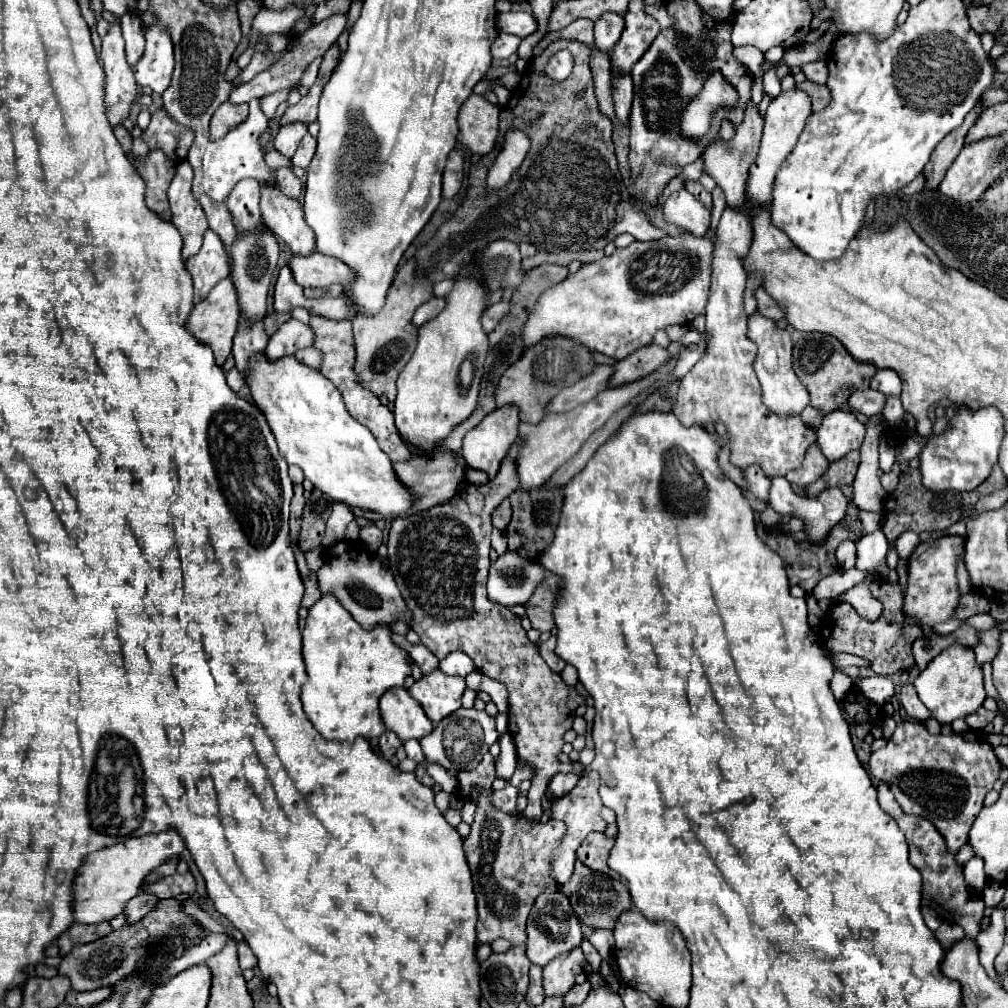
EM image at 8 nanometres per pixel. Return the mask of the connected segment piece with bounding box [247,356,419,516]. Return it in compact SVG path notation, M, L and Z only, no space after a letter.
M257 356L251 362L251 374L247 378L247 386L253 394L253 400L257 402L257 406L261 408L273 430L281 456L287 460L287 464L297 464L303 470L305 478L309 478L315 488L319 488L323 494L331 496L333 500L343 500L349 506L377 512L383 516L385 514L399 516L403 512L411 512L419 496L411 492L397 478L389 456L379 448L371 430L359 424L347 412L339 390L319 370L297 362L293 356L285 356L275 364L269 362L267 356Z

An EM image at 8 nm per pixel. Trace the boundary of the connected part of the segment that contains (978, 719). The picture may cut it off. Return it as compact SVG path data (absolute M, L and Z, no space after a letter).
M979 708L977 712L973 712L973 714L967 718L967 724L969 724L973 730L983 730L993 718L995 718L995 712L987 712L985 708Z

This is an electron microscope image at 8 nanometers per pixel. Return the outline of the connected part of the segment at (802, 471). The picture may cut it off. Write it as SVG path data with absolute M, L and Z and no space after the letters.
M811 444L801 468L795 470L795 484L807 486L817 478L821 478L827 472L827 468L829 468L829 460L821 454L821 448L817 444Z

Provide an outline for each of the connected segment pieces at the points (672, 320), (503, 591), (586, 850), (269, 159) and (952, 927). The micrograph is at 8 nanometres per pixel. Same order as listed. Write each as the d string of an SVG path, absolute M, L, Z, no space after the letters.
M685 232L679 238L667 236L651 244L635 240L627 248L617 248L611 256L583 264L577 274L569 274L569 278L541 294L533 314L529 314L529 322L525 324L525 346L529 348L549 334L565 334L577 342L585 342L585 346L591 346L601 354L623 360L635 350L651 344L657 330L663 330L669 324L691 324L695 316L705 314L713 246L713 240Z
M507 550L491 562L487 580L489 600L505 608L527 606L533 592L543 582L545 572L539 562L523 558L519 550Z
M589 834L589 836L585 838L585 842L579 846L577 856L579 856L579 860L583 860L583 864L589 866L591 870L601 872L601 874L607 874L607 876L611 876L613 880L619 880L621 876L607 866L609 850L613 848L613 844L615 844L615 838L609 838L609 836L605 836L605 834Z
M271 150L271 152L267 152L265 154L265 162L267 162L267 166L269 168L273 168L273 170L277 170L277 168L283 168L283 166L293 166L291 164L291 160L287 158L287 156L283 156L281 152L277 152L277 150Z
M943 922L935 932L935 935L945 950L949 950L953 943L965 936L963 929L957 924L951 924L951 922Z

